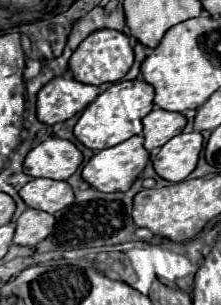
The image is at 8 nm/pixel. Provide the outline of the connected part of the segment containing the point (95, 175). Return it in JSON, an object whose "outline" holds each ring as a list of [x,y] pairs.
{"outline":[[[132,136],[132,138],[128,138],[122,144],[116,144],[112,148],[96,152],[90,158],[90,162],[84,166],[82,178],[90,186],[94,186],[96,190],[100,190],[100,192],[124,192],[142,174],[142,170],[146,168],[148,160],[150,160],[150,154],[144,148],[144,136]]]}

